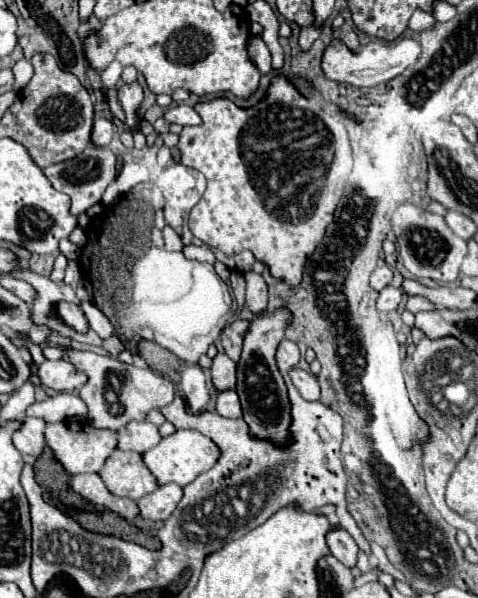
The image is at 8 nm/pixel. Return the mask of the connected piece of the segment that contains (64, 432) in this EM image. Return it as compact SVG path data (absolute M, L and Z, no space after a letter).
M51 423L45 431L47 445L53 449L55 459L67 473L97 473L105 465L107 457L117 449L117 433L111 429L95 429L89 423Z

